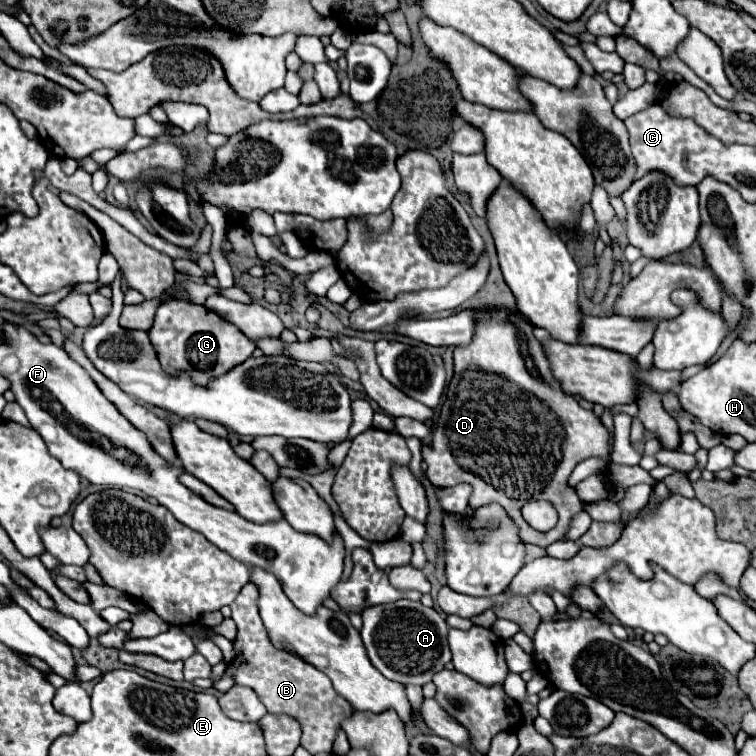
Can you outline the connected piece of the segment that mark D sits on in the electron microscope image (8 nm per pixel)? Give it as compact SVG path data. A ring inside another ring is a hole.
M491 310L495 314L493 320L481 320L473 342L469 346L457 346L453 352L453 378L447 386L445 400L439 406L437 420L433 418L429 420L429 424L425 424L431 430L431 442L421 446L423 460L427 462L425 474L431 484L443 488L469 482L473 486L473 494L469 498L471 508L499 502L517 522L523 542L547 548L549 544L565 536L573 516L583 510L585 502L579 498L577 488L571 488L567 484L575 464L591 456L607 458L611 432L605 428L601 418L595 416L593 410L581 408L577 400L569 396L561 388L561 384L557 384L557 380L553 380L553 372L549 372L549 360L545 360L545 350L541 342L533 336L533 328L523 320L507 324L501 310ZM527 500L553 502L559 514L557 526L549 532L539 532L531 528L521 516L521 508Z

